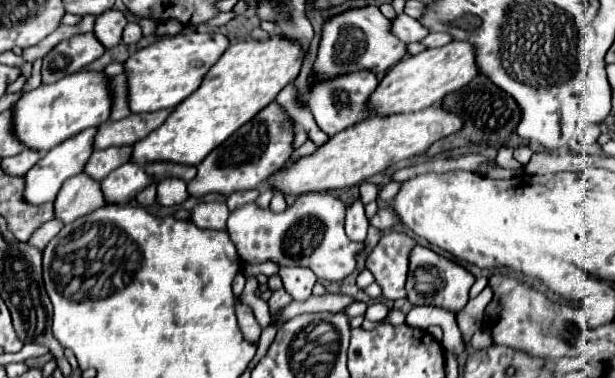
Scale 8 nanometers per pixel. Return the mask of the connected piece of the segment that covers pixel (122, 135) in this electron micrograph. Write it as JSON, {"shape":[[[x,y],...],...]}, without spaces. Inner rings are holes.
{"shape":[[[153,111],[153,113],[139,113],[129,115],[119,121],[105,121],[97,127],[97,135],[93,141],[93,149],[107,149],[107,147],[123,147],[133,145],[135,141],[143,139],[159,127],[167,119],[169,111]]]}

